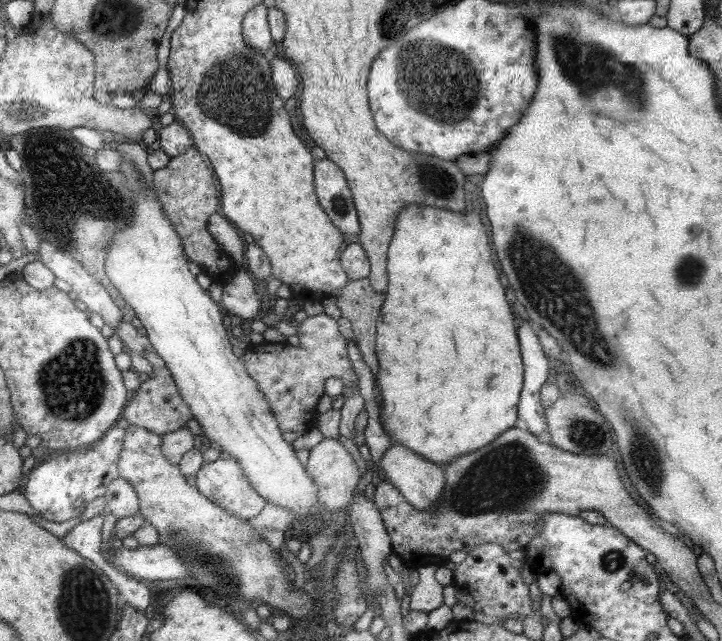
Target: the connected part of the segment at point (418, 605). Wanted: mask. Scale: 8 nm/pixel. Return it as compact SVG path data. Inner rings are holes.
M432 565L415 568L419 582L410 595L410 610L427 614L443 605L442 587L434 580L436 568Z

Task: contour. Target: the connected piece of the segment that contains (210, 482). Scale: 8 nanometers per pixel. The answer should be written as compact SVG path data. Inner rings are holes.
M229 456L219 457L209 463L202 462L199 470L195 472L195 487L202 495L205 495L205 498L210 499L217 506L231 511L231 514L236 515L236 518L251 519L257 517L257 514L260 514L261 509L267 504L265 499L249 485L239 463Z

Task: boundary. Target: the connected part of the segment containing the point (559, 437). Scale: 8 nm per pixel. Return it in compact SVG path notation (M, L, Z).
M562 393L553 402L553 405L544 408L547 432L553 442L553 446L573 454L596 456L613 456L617 452L613 432L605 424L605 420L595 412L587 396Z

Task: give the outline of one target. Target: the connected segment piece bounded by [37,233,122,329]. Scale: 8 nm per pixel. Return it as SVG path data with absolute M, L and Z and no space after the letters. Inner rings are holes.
M37 233L37 237L39 261L53 273L54 278L69 284L71 292L75 292L76 298L83 302L88 313L100 315L105 325L117 328L122 313L104 287L87 274L79 260L75 260L69 252L59 251L53 244L43 240L41 234Z

